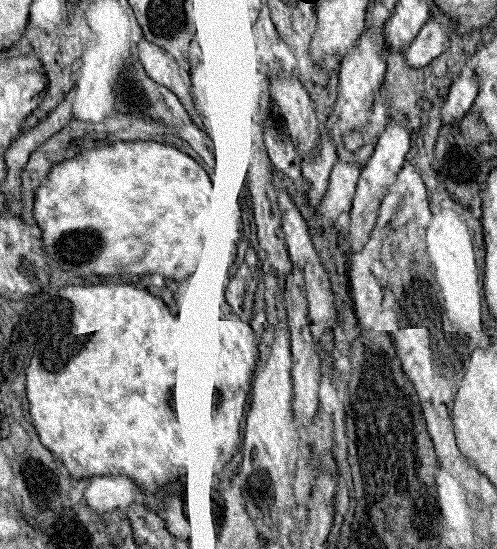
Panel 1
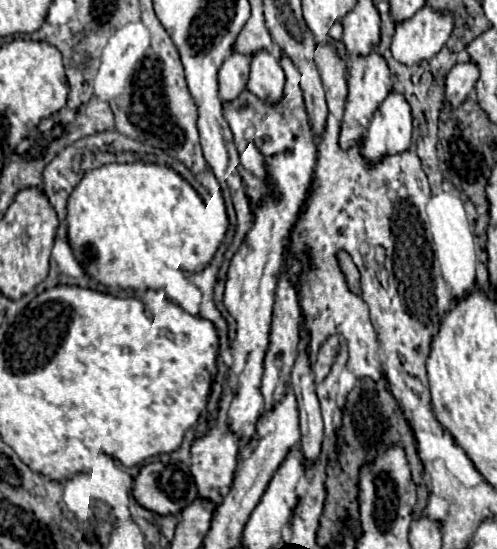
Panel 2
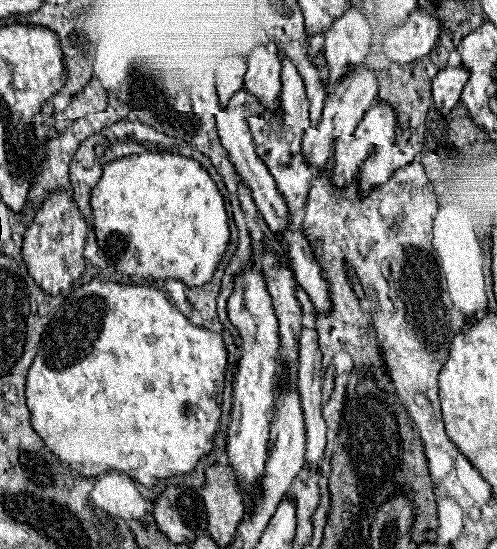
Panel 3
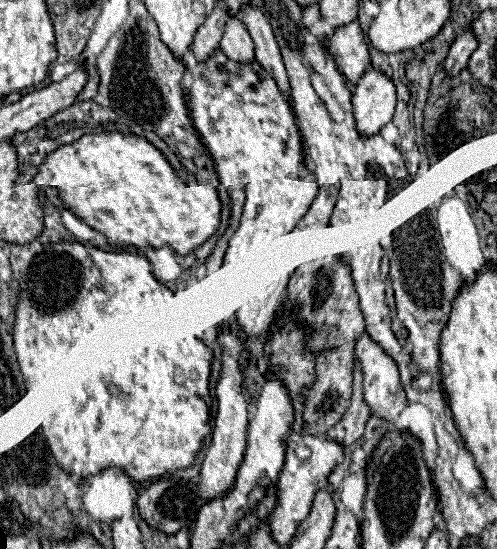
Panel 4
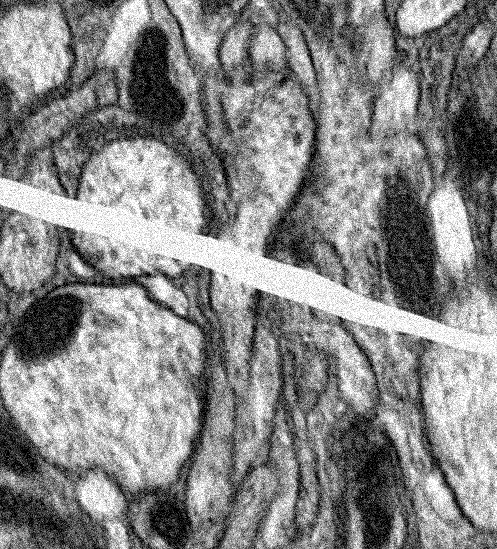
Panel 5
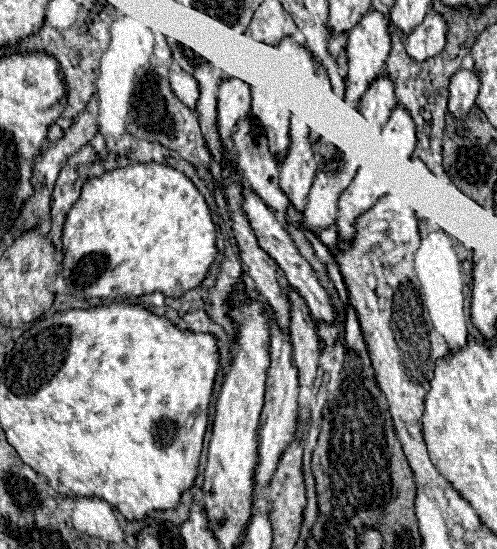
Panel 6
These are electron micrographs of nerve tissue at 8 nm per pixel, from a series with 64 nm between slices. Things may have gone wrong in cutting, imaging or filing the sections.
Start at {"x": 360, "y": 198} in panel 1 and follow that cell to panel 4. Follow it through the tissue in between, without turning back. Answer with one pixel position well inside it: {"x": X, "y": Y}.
{"x": 374, "y": 98}

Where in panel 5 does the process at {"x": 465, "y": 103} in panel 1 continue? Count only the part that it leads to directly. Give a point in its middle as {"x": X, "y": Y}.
{"x": 477, "y": 44}

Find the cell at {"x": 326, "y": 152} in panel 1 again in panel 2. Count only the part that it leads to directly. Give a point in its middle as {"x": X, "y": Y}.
{"x": 313, "y": 87}

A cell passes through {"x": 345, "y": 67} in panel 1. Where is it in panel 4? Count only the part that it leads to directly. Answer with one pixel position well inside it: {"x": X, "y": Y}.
{"x": 339, "y": 1}

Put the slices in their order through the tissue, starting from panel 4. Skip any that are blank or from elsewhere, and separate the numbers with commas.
4, 5, 2, 3, 6, 1

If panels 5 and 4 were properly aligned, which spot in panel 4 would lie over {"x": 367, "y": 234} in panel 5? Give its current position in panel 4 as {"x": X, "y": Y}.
{"x": 381, "y": 255}

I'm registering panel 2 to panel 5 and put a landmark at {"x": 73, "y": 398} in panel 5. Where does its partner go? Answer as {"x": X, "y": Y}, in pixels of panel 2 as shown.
{"x": 59, "y": 406}

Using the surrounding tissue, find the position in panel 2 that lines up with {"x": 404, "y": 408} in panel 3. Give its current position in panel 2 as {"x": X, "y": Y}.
{"x": 397, "y": 395}

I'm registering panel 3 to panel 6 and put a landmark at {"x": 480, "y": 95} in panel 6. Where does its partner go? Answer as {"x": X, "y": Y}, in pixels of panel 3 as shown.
{"x": 462, "y": 99}

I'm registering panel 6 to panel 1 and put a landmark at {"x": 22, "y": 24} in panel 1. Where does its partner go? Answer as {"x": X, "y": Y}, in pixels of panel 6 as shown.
{"x": 37, "y": 27}

